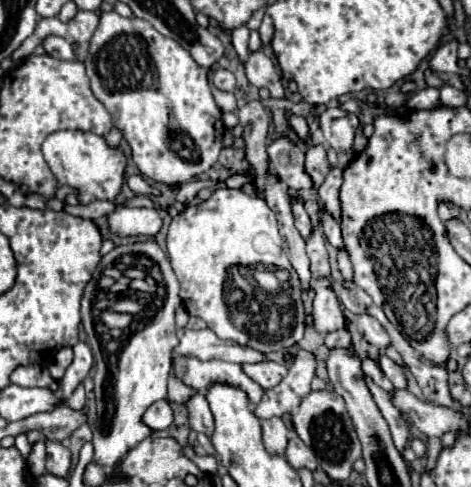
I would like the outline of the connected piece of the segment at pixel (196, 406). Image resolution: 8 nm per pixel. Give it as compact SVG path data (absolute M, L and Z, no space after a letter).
M197 393L195 397L191 397L187 401L187 411L189 411L189 419L191 419L191 427L199 433L205 433L205 435L211 435L213 429L215 429L215 423L213 423L213 413L209 409L209 403L205 399L203 393Z

